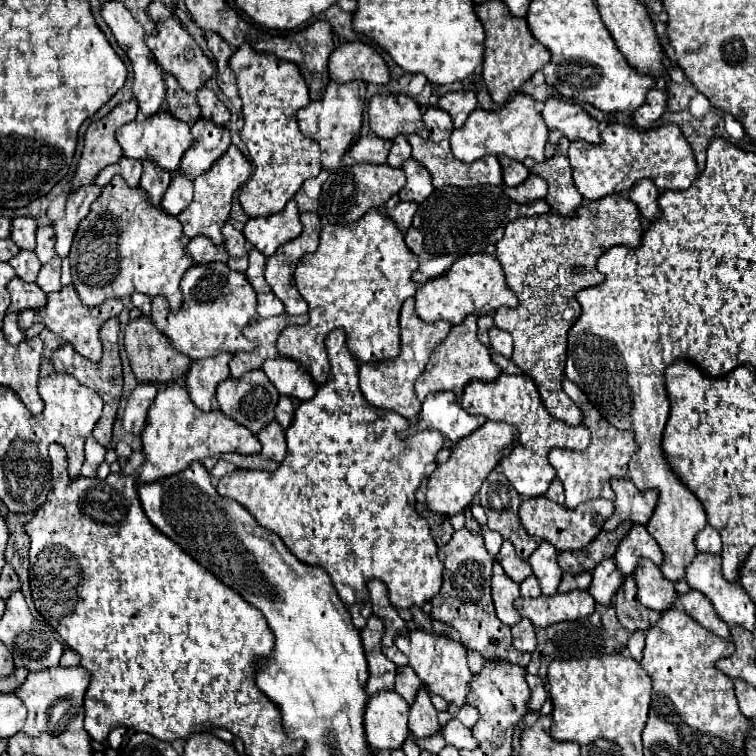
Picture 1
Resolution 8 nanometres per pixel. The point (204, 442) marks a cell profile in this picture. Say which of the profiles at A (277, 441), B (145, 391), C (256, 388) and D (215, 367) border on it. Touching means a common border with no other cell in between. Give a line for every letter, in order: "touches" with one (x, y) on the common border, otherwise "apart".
A: touches (259, 444)
B: touches (148, 412)
C: touches (235, 421)
D: touches (194, 403)

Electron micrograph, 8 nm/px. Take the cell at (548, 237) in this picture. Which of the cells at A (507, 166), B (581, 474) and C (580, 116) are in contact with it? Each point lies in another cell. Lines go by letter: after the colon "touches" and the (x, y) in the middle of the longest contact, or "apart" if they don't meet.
A: apart
B: touches (572, 400)
C: apart

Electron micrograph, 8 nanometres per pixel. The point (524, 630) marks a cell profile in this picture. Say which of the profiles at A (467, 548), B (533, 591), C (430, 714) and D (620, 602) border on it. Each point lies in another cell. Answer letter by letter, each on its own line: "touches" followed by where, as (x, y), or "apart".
A: touches (514, 646)
B: apart
C: apart
D: apart

